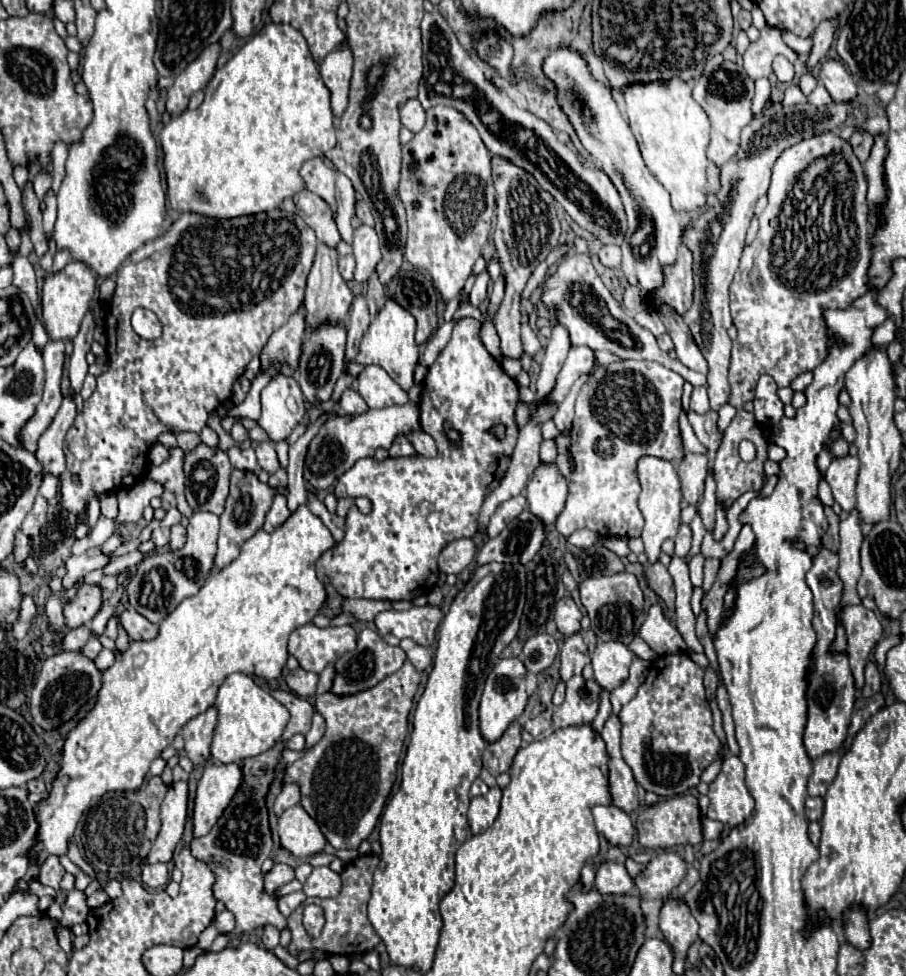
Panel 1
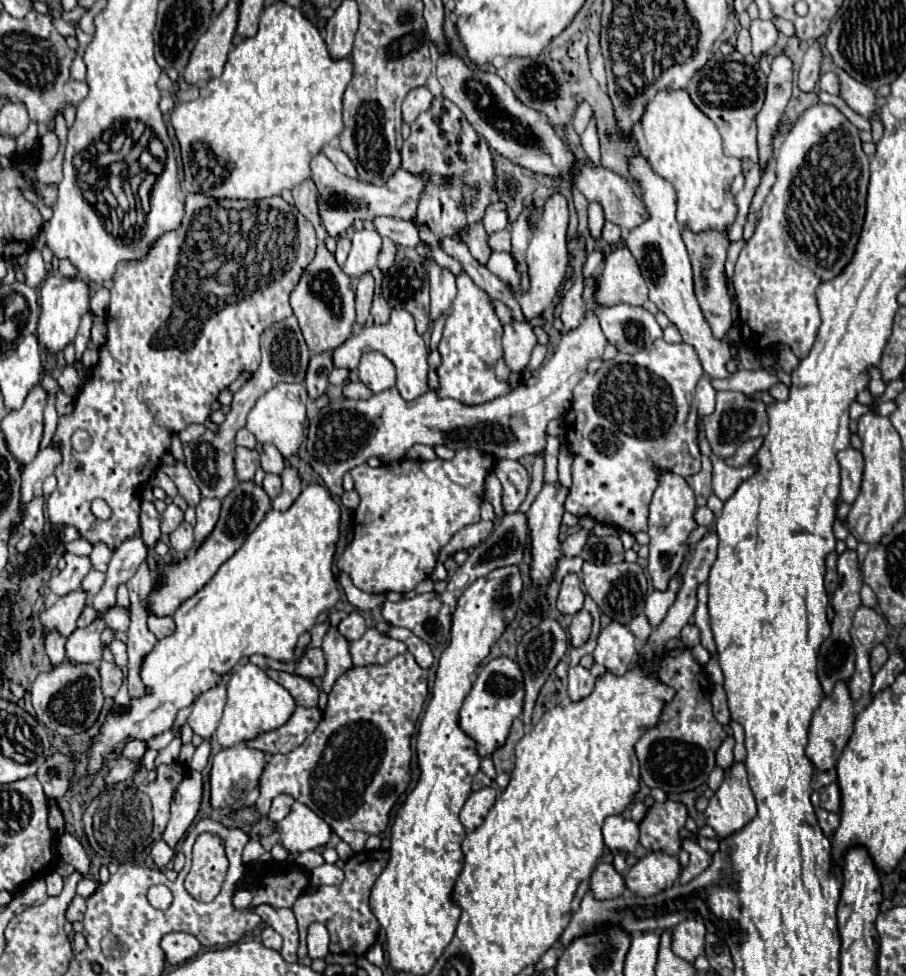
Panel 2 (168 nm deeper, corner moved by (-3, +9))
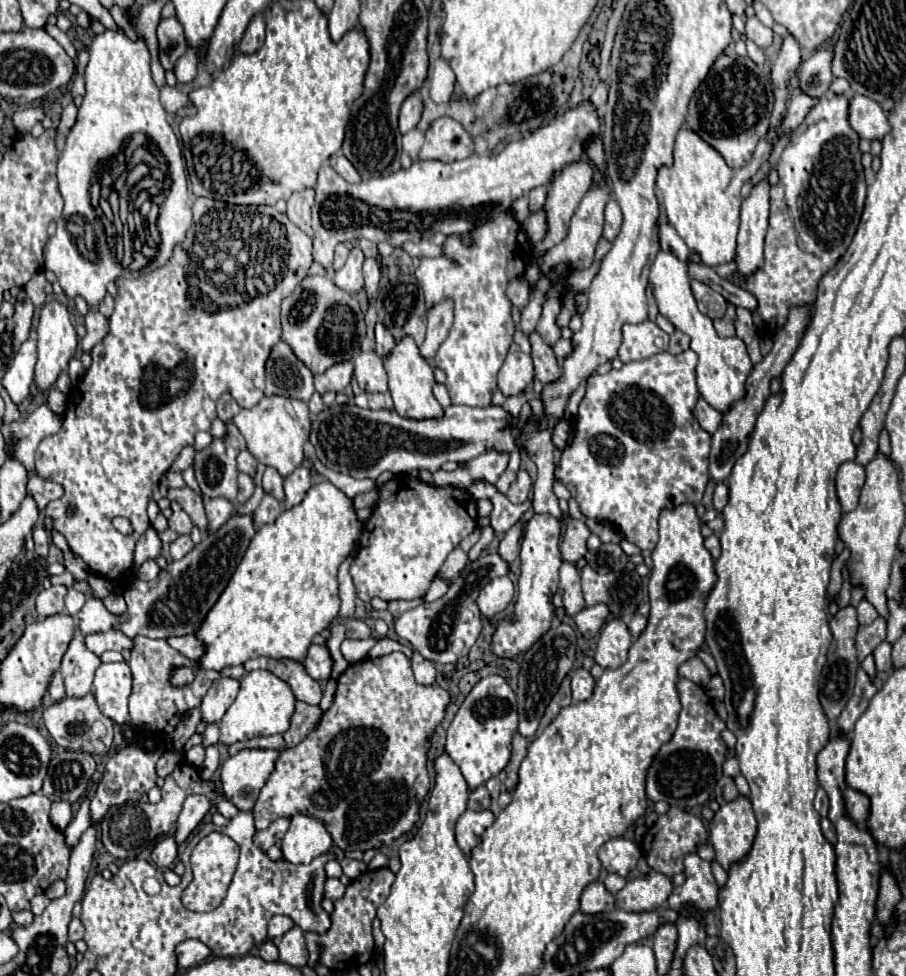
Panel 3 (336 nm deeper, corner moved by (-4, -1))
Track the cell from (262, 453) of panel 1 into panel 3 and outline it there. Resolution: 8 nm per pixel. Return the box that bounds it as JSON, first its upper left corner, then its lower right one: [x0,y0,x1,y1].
[262,467,284,503]

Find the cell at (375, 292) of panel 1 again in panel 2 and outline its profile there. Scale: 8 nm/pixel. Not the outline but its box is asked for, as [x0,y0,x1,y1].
[371,295,391,323]

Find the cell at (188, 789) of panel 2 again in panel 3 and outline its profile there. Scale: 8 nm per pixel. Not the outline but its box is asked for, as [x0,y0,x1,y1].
[176,795,210,843]

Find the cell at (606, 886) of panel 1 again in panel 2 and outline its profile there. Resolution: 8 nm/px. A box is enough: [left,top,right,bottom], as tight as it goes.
[591,861,625,899]

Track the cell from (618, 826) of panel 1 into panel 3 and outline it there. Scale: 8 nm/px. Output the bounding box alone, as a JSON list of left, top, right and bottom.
[598,837,642,877]

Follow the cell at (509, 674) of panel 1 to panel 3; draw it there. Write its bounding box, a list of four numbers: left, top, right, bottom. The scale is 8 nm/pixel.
[444,675,518,789]

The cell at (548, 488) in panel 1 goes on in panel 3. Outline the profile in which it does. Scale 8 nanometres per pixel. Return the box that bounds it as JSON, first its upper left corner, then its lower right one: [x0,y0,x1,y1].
[492,515,562,659]

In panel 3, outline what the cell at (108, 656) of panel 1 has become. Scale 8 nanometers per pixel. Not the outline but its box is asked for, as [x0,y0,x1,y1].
[92,663,132,725]

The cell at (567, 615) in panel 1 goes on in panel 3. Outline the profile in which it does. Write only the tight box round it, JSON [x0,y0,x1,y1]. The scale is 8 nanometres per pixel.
[558,561,586,615]

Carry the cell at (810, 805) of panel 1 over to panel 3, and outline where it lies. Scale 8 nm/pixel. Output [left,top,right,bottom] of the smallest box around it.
[844,789,870,827]

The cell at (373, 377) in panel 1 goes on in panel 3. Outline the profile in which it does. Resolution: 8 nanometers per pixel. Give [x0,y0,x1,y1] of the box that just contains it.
[354,353,388,393]

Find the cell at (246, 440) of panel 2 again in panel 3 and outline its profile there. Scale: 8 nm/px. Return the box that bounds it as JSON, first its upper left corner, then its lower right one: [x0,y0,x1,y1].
[238,449,258,477]

